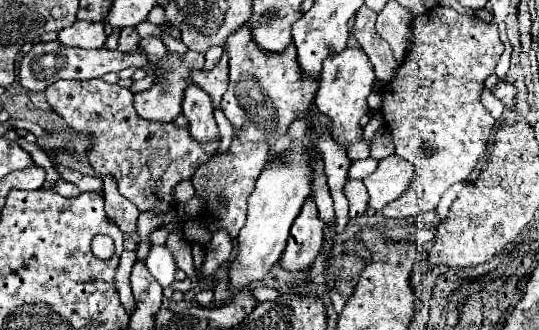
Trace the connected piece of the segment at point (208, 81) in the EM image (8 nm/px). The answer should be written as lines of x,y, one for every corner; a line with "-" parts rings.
224,52
219,62
217,62
217,66
211,71
193,71
191,77
197,86
213,98
213,106
219,106
221,96
225,94
227,82
229,82
229,56
227,52

